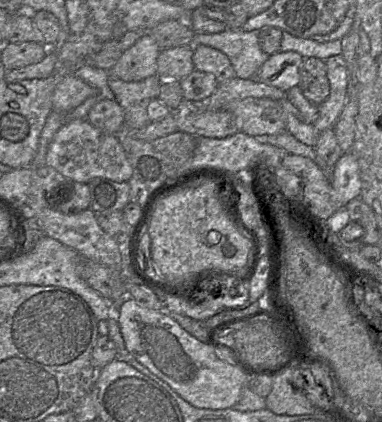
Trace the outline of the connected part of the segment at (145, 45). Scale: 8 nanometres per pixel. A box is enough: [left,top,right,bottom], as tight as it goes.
[109,33,160,82]

